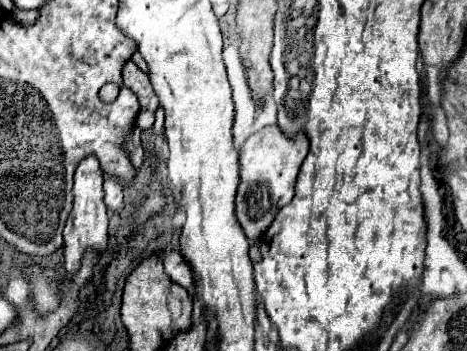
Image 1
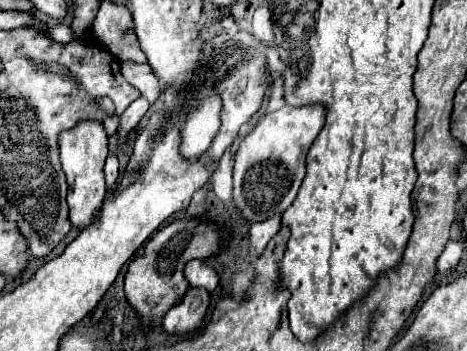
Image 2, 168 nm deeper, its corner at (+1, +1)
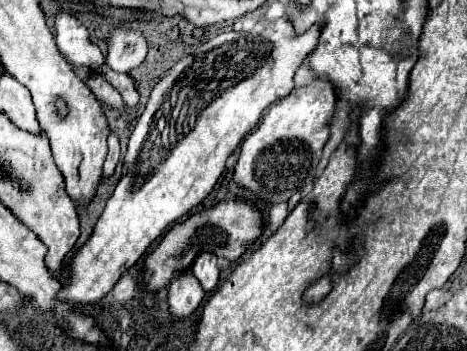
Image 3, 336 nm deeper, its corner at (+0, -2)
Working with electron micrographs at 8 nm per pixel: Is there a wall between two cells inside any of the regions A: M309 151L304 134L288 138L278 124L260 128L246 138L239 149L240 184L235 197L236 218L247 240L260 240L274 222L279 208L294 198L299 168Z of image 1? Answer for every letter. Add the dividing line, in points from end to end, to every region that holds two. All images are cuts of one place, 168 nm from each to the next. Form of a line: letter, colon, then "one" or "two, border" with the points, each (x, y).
A: one

